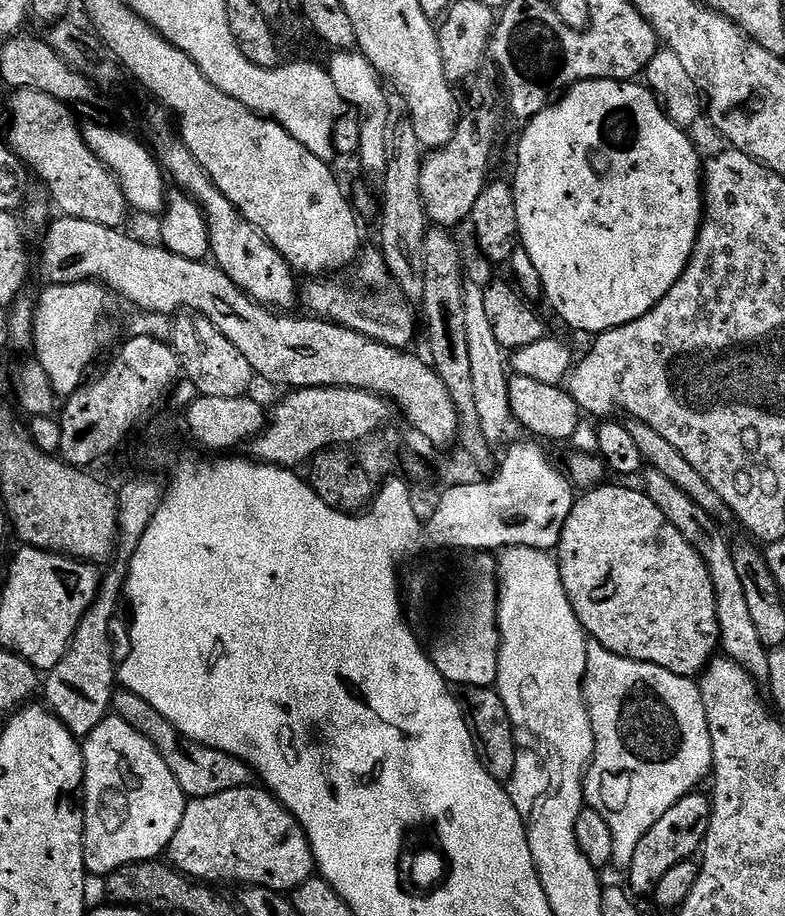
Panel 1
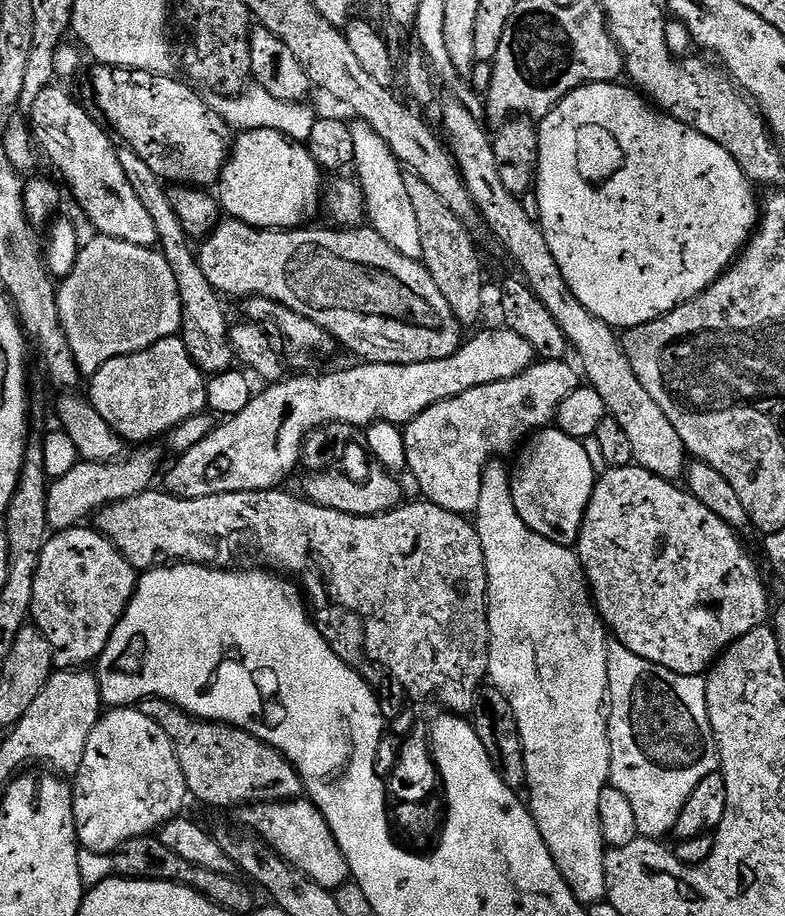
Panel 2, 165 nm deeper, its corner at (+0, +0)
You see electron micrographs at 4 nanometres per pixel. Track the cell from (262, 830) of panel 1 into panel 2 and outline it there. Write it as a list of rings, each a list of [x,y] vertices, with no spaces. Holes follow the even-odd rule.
[[[274,800],[245,807],[243,812],[243,823],[260,839],[266,841],[268,847],[274,849],[283,860],[293,864],[299,872],[329,890],[341,888],[349,883],[352,871],[346,862],[346,854],[342,854],[342,846],[338,846],[334,830],[330,830],[326,818],[313,806],[311,800]]]

